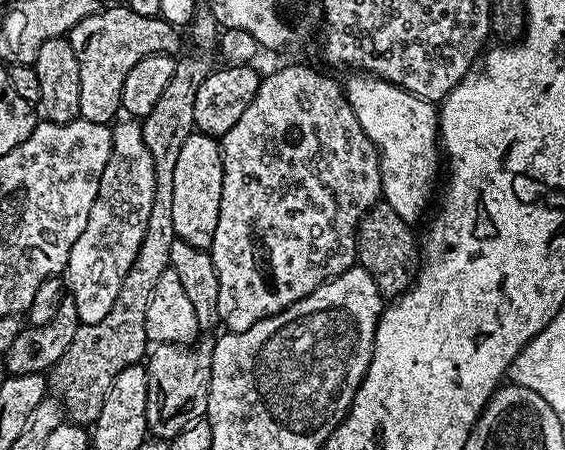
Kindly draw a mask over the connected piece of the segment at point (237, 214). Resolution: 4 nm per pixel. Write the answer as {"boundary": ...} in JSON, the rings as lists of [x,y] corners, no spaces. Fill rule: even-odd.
{"boundary":[[[287,65],[284,69],[275,69],[271,74],[264,76],[257,87],[257,95],[253,95],[253,103],[249,103],[249,107],[245,107],[245,112],[241,114],[241,119],[237,119],[237,123],[233,123],[233,127],[229,127],[229,131],[221,139],[223,146],[223,186],[221,187],[221,211],[217,219],[217,231],[213,235],[213,243],[209,250],[213,263],[217,267],[217,283],[221,283],[221,296],[217,299],[217,307],[219,308],[219,320],[230,332],[240,333],[249,327],[253,327],[253,323],[257,323],[266,317],[277,315],[281,311],[285,311],[293,303],[297,303],[301,299],[305,299],[317,287],[321,287],[326,281],[332,281],[337,275],[341,275],[352,265],[356,264],[355,255],[355,234],[359,228],[359,221],[364,217],[374,205],[380,204],[383,196],[383,188],[381,187],[381,167],[379,166],[379,152],[375,150],[375,144],[369,139],[369,135],[365,135],[365,131],[361,127],[361,123],[357,123],[357,115],[353,115],[353,107],[349,107],[347,95],[342,84],[339,85],[331,77],[326,77],[323,73],[318,73],[315,69],[310,69],[307,65]]]}

